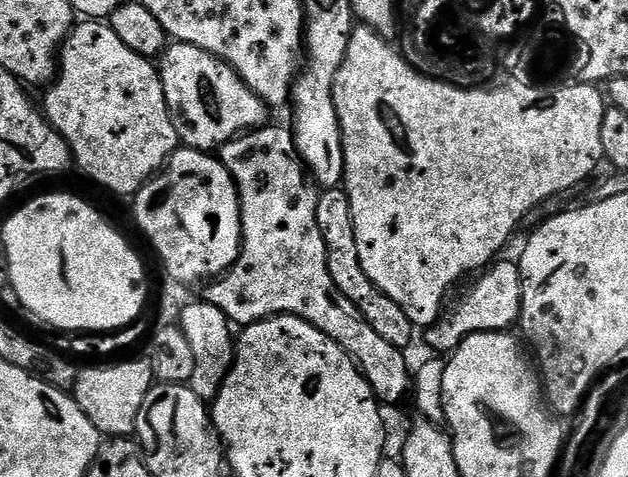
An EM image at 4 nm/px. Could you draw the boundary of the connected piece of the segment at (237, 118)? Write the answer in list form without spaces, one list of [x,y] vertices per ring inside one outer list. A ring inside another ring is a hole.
[[[171,41],[160,58],[164,100],[181,145],[192,150],[217,151],[251,130],[267,125],[264,99],[222,58],[187,42]]]

